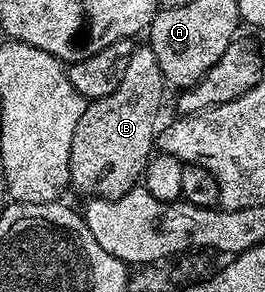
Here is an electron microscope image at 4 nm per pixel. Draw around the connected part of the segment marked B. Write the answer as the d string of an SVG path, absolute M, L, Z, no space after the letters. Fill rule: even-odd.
M149 45L135 46L128 57L128 69L124 69L124 78L108 97L100 97L87 102L80 121L77 122L76 133L73 134L70 165L70 183L72 187L85 197L96 199L119 199L124 197L133 187L139 186L146 174L152 156L156 151L156 136L160 131L158 114L162 111L162 94L168 91L168 84L160 69L160 61L156 61L156 53L152 53Z

